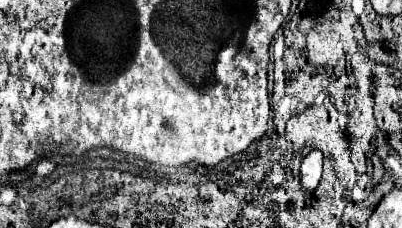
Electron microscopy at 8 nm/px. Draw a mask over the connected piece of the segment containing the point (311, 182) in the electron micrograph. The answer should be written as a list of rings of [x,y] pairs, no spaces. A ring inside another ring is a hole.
[[[313,149],[307,153],[307,157],[301,161],[301,189],[311,193],[317,189],[323,173],[323,153],[319,149]]]

